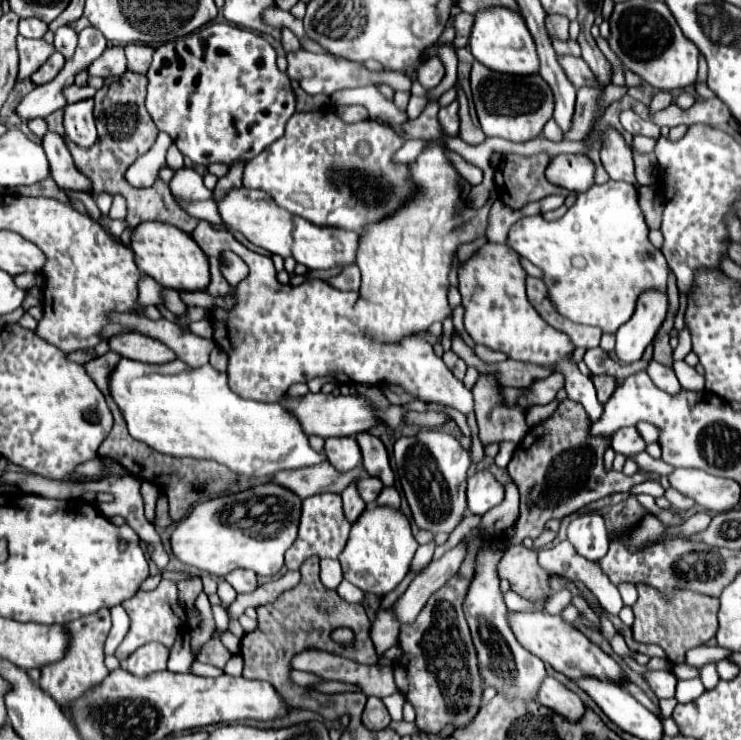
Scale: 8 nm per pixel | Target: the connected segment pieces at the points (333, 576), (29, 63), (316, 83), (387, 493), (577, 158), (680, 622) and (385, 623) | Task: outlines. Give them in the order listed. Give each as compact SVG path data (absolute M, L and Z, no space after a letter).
M321 561L321 583L327 589L337 589L341 581L343 581L343 571L339 561Z
M17 37L17 51L19 51L19 81L29 79L55 51L53 45L45 43L43 39L27 39Z
M299 49L299 51L291 51L287 53L287 75L289 79L297 79L301 89L309 95L331 95L339 89L349 89L349 87L361 87L361 85L373 85L373 83L387 83L389 87L397 89L397 91L409 91L411 89L411 81L405 73L393 73L393 71L379 71L373 73L369 69L365 69L359 63L347 61L347 59L337 59L335 55L325 55L325 53L311 53L307 49Z
M385 487L379 493L379 497L375 499L375 505L389 505L393 509L399 509L399 503L401 503L401 497L399 497L399 493L397 493L395 487Z
M557 155L549 163L547 177L567 191L585 193L595 185L595 163L587 155Z
M637 585L639 599L633 605L635 613L635 623L631 627L633 639L639 643L655 643L659 645L665 653L667 659L677 665L685 661L687 649L699 647L705 641L713 639L717 633L717 609L719 609L719 599L715 597L705 597L699 593L675 593L675 599L669 603L657 593L655 589L649 589L647 585Z
M377 611L377 619L371 625L371 637L377 649L377 655L383 657L389 647L393 647L399 639L399 625L393 617L393 611Z

